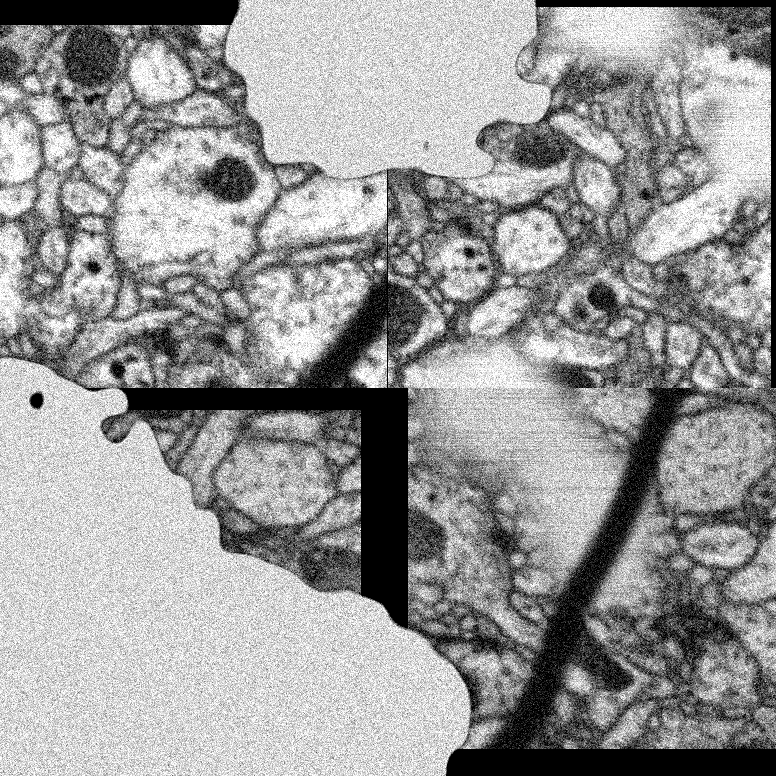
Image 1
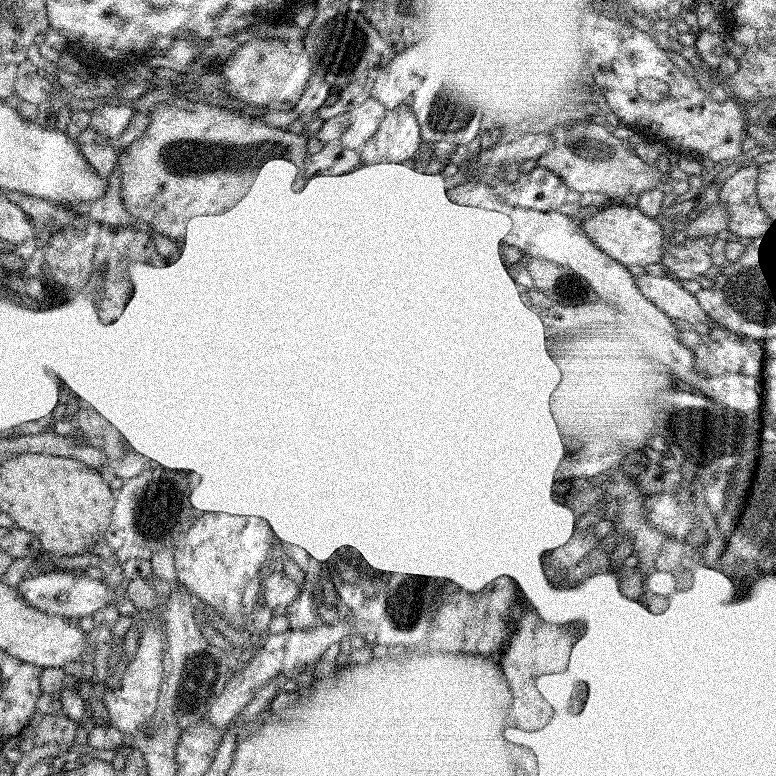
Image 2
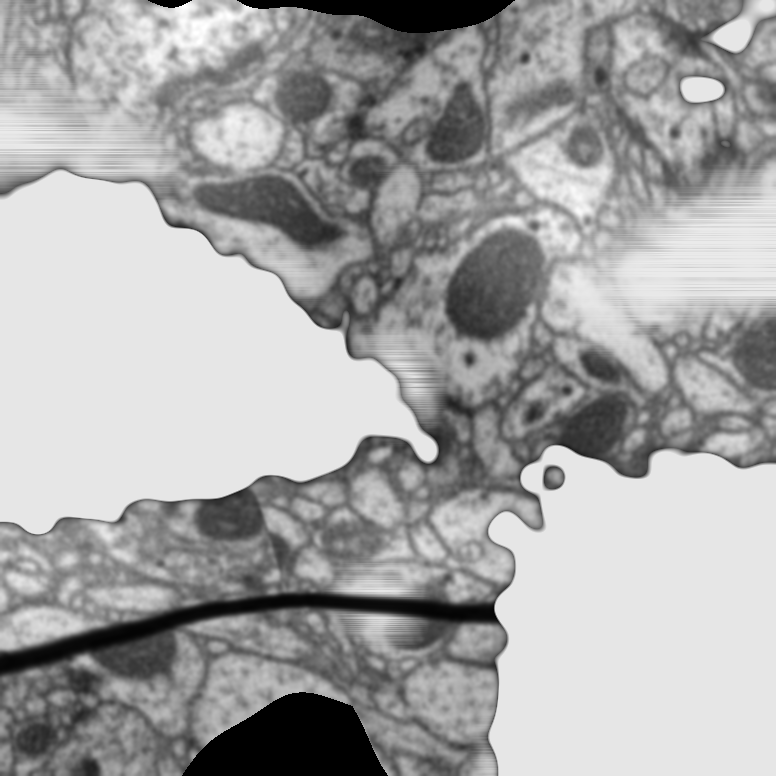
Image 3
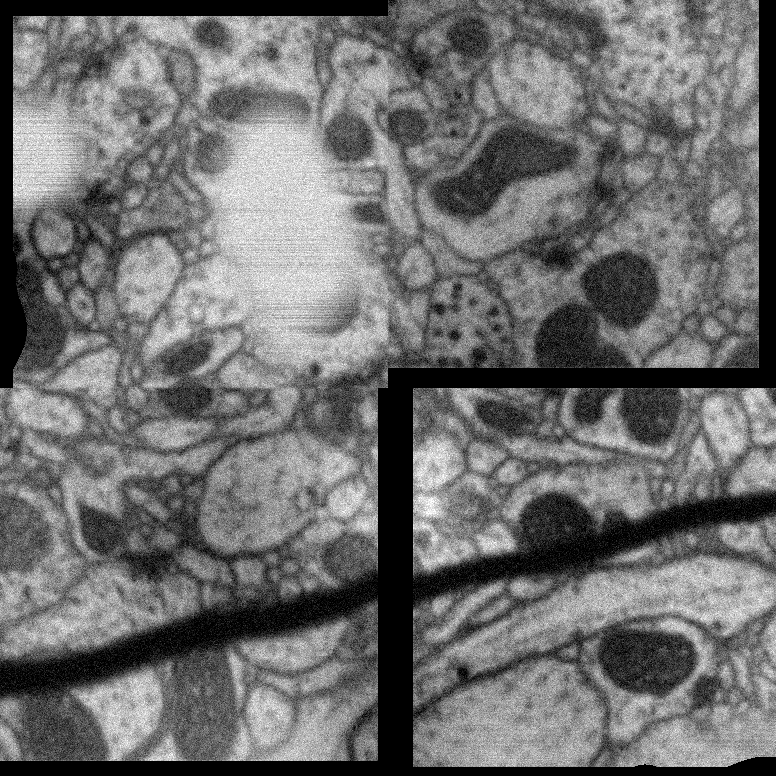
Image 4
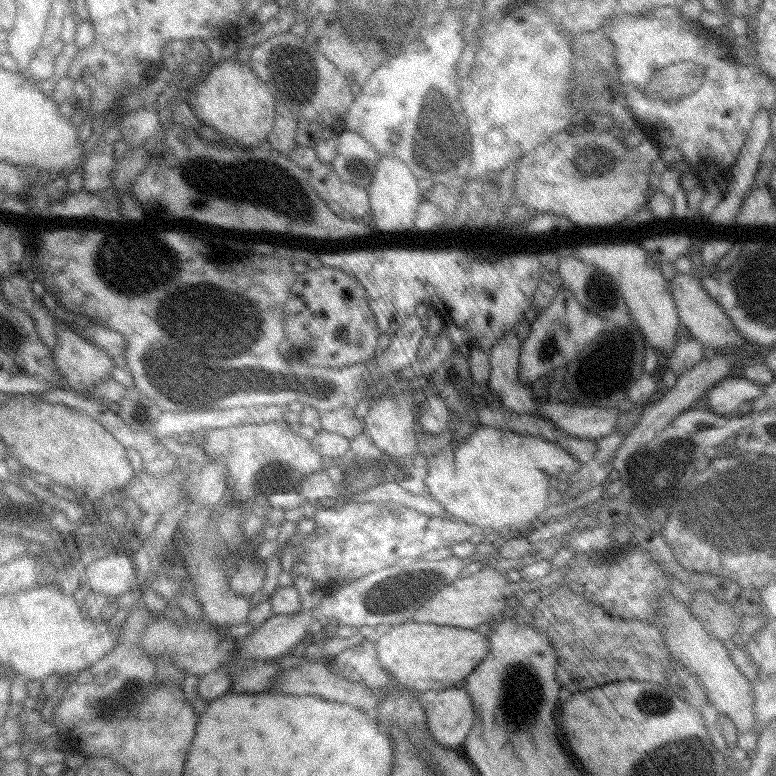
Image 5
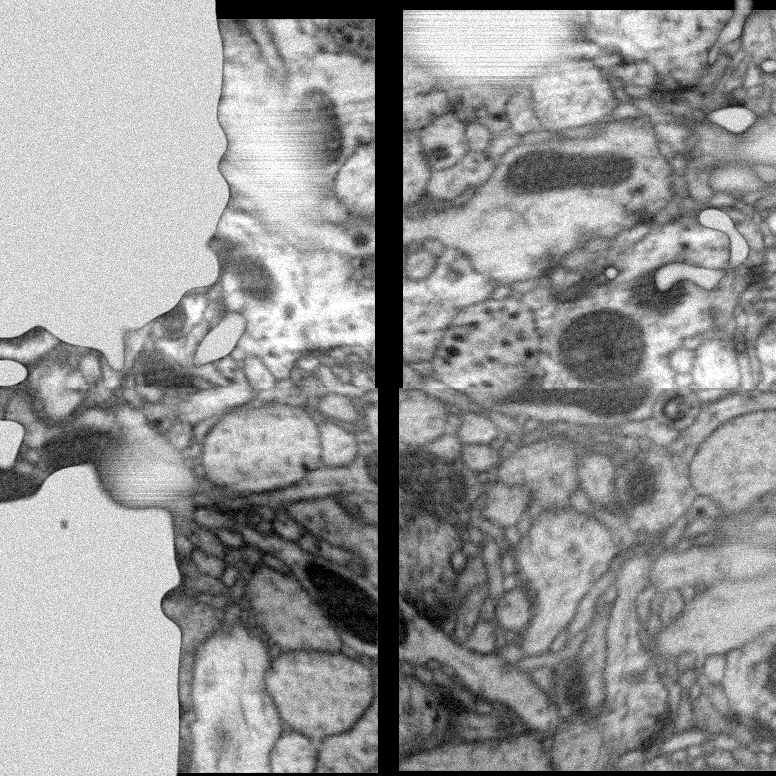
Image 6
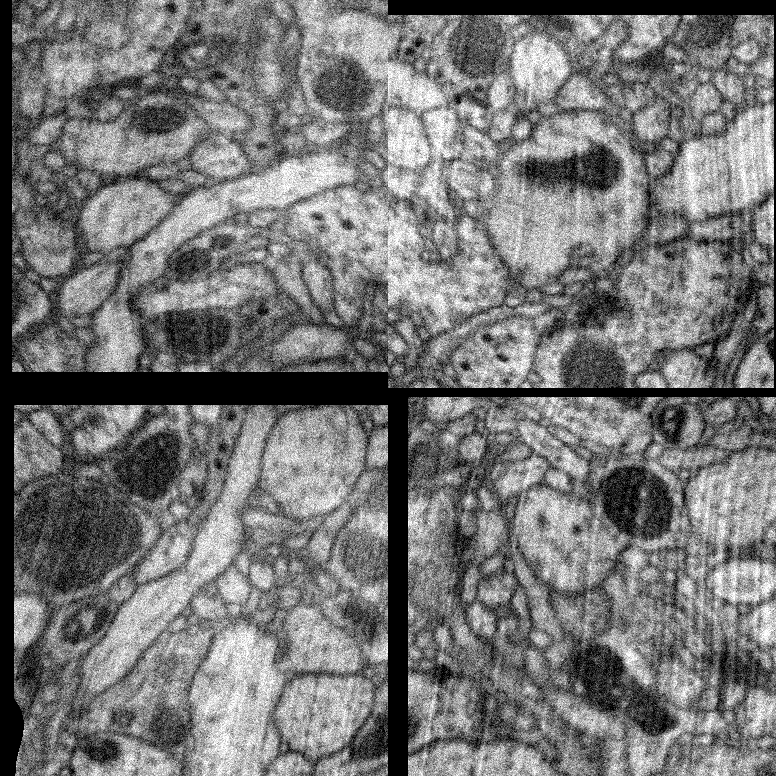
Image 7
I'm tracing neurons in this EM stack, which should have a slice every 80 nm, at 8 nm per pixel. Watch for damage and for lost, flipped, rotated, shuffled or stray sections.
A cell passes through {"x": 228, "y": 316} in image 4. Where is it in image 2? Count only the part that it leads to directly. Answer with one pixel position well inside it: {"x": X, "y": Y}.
{"x": 553, "y": 236}

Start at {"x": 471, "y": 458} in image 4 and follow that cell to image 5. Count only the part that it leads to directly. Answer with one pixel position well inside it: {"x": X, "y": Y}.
{"x": 345, "y": 423}

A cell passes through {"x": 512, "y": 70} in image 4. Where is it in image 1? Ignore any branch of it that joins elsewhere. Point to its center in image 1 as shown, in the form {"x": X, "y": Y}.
{"x": 158, "y": 75}

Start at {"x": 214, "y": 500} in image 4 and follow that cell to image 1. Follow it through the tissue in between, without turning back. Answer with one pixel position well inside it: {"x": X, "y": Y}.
{"x": 276, "y": 484}

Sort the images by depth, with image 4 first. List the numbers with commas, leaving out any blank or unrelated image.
4, 3, 5, 6, 2, 7, 1

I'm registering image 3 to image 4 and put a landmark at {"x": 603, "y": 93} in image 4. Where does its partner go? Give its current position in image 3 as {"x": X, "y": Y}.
{"x": 166, "y": 144}

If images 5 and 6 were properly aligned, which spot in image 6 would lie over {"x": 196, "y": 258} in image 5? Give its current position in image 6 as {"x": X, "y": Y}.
{"x": 608, "y": 286}

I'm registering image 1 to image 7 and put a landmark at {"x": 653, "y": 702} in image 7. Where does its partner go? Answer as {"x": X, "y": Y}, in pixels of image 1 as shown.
{"x": 611, "y": 657}

